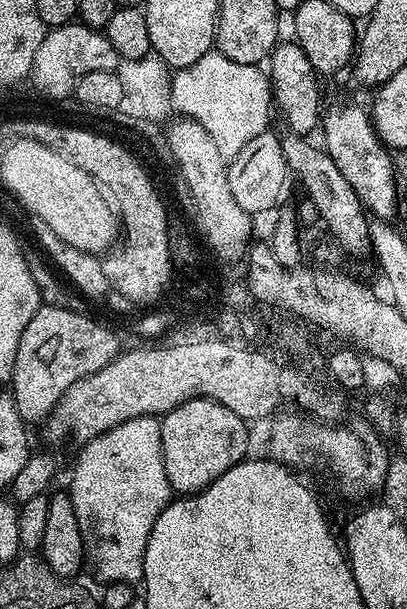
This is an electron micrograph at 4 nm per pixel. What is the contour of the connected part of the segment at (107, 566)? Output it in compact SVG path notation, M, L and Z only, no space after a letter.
M150 415L131 419L102 433L97 439L88 440L79 451L76 468L72 471L70 494L74 513L78 513L90 536L91 562L92 559L96 562L96 571L104 578L105 584L139 584L144 577L146 541L150 541L150 529L154 529L154 521L158 521L162 509L166 509L174 498L162 457L160 419Z

